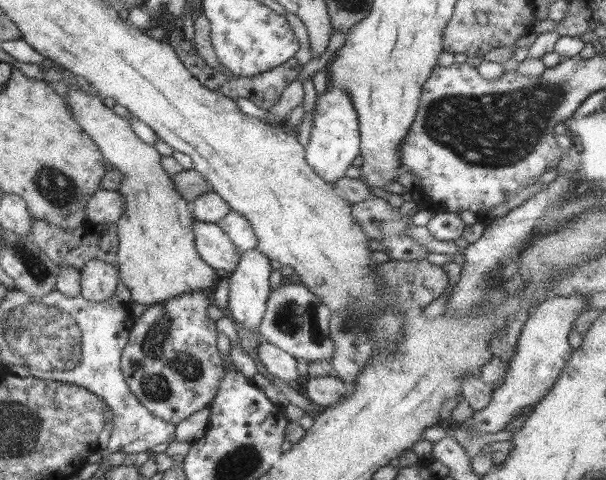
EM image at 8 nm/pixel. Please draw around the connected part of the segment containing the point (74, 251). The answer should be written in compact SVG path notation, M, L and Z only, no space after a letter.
M32 218L30 236L34 243L56 264L68 264L83 270L88 260L98 258L111 266L118 266L118 246L120 243L117 223L95 224L89 220L79 228L59 228L48 222Z

